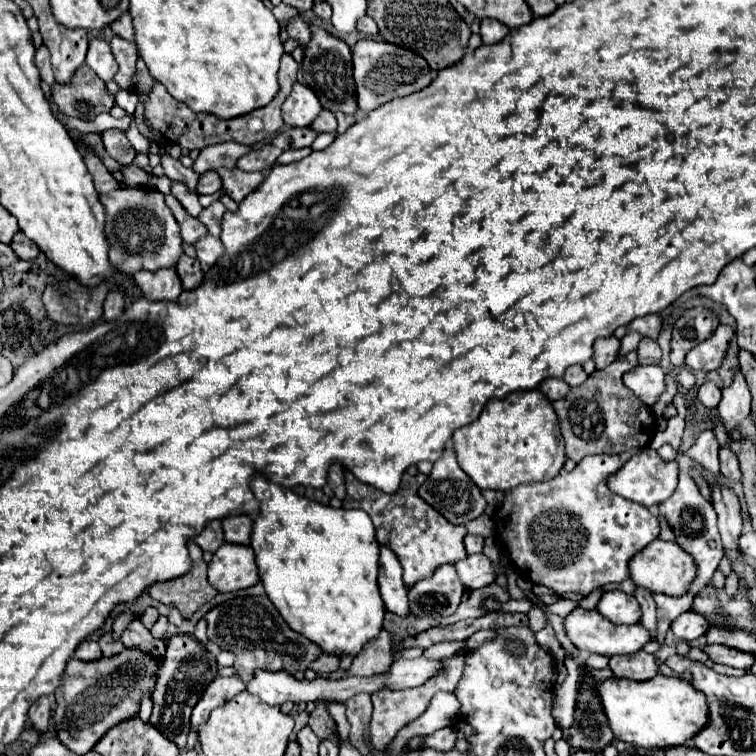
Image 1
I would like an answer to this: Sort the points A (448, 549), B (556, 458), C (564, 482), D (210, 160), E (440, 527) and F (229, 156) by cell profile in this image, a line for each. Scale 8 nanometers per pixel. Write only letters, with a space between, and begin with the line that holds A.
A E
B
C
D F

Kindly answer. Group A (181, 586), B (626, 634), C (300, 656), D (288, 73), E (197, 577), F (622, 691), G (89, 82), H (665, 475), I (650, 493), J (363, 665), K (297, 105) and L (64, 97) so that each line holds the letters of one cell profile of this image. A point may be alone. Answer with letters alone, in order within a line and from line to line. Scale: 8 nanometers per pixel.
A E
B
C
D
F
G L
H I
J
K

